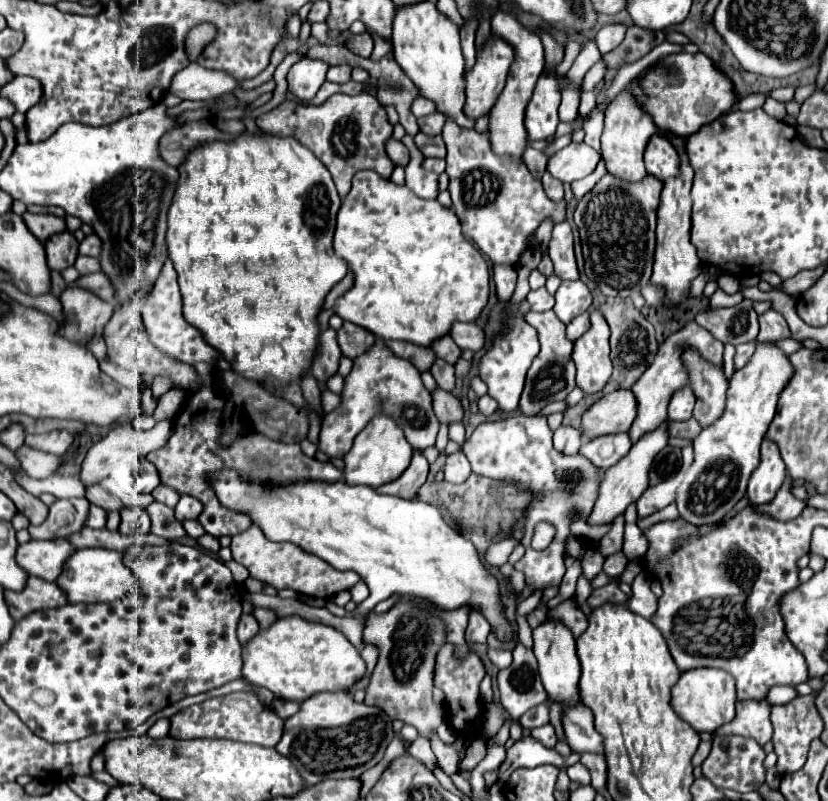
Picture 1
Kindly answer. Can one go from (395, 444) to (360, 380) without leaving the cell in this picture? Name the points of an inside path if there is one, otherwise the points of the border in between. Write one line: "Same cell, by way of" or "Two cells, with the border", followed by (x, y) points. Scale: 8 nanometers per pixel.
Two cells, with the border (343, 459), (351, 451), (355, 438), (378, 413), (390, 416), (390, 419), (393, 419), (399, 425), (399, 428), (404, 429), (405, 438), (415, 450)

